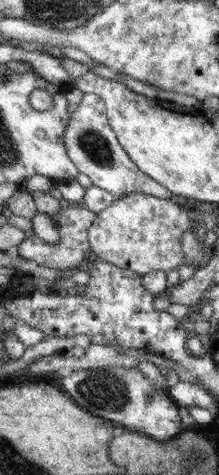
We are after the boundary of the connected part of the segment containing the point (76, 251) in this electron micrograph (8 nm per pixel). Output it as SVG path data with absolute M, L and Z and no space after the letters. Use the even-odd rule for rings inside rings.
M82 204L70 205L67 208L59 209L58 213L52 218L53 221L61 227L59 234L59 242L57 244L47 244L39 237L33 235L23 243L18 245L17 255L34 261L43 267L50 267L51 269L82 269L82 266L94 257L92 247L90 244L89 229L95 223L97 213L91 211L88 207Z

